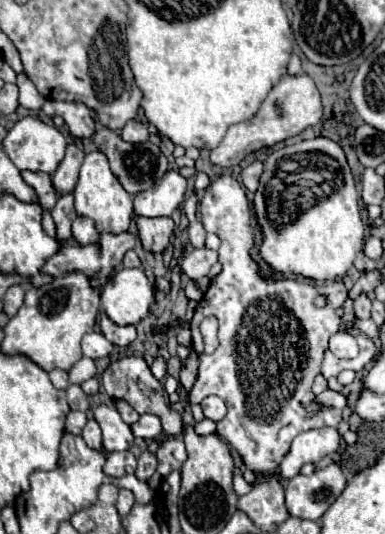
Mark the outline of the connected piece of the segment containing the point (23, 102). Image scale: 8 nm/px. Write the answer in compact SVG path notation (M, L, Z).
M18 74L18 82L16 82L20 96L18 96L18 104L26 110L40 110L44 104L42 94L36 90L36 86L26 78L26 74Z

